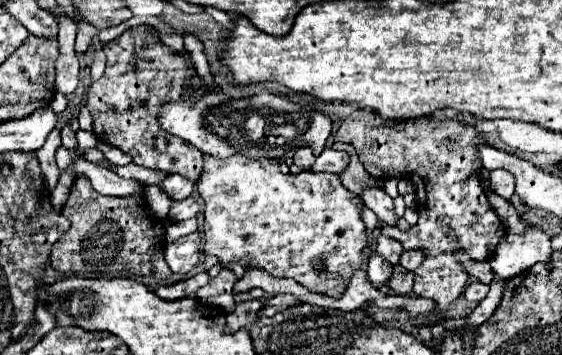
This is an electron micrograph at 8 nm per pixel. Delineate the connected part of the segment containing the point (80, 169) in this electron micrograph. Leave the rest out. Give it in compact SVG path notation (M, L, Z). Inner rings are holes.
M82 156L78 160L74 160L74 172L76 176L86 176L94 190L106 196L134 196L136 192L142 192L142 186L138 180L126 180L120 178L116 172L108 170L108 168L100 168L88 160L84 160Z

